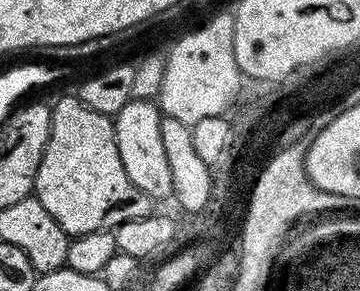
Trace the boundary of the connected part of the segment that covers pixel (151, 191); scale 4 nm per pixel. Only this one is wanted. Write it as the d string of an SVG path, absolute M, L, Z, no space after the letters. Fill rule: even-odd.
M133 99L114 115L112 123L118 143L118 155L122 155L122 167L130 175L130 181L147 197L172 197L170 163L166 163L166 146L162 143L162 110L155 100Z

